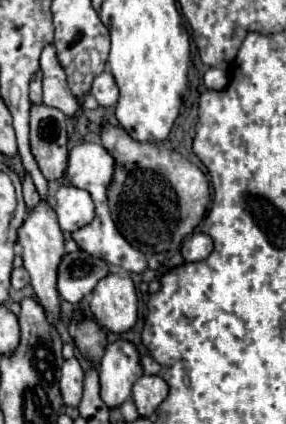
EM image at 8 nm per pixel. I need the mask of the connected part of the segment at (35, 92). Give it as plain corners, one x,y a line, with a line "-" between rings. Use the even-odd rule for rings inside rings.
37,70
35,74
33,74
33,78
31,78
31,88
29,88
29,98
31,98
31,102
41,102
41,82
43,82
43,78
41,78
41,72

